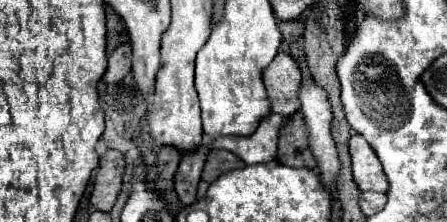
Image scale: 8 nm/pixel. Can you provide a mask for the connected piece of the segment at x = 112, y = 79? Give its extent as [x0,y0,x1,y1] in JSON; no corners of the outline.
[103,45,131,83]

